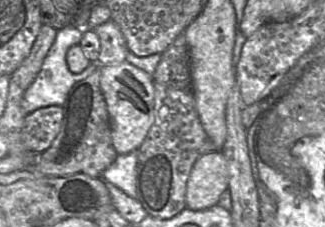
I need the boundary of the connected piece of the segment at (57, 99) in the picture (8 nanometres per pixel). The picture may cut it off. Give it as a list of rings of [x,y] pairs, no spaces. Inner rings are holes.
[[[68,25],[57,31],[55,41],[45,58],[42,68],[32,84],[27,88],[23,95],[22,107],[27,114],[48,106],[62,106],[71,88],[80,81],[85,80],[102,65],[92,63],[81,73],[72,73],[67,65],[66,54],[68,49],[80,43],[85,30],[80,30],[73,25]]]

